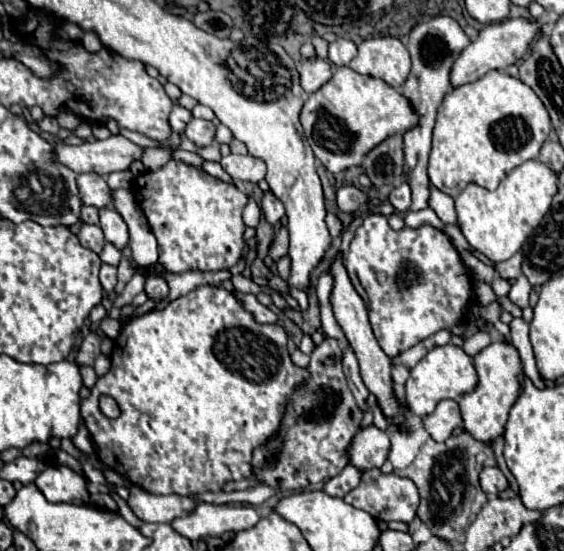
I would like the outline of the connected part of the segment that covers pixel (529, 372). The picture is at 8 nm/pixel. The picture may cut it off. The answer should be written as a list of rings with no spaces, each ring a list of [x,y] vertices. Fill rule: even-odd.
[[[513,319],[509,327],[511,327],[511,343],[519,351],[519,357],[521,357],[525,375],[535,383],[535,387],[539,387],[539,389],[545,387],[545,383],[541,381],[541,377],[537,373],[535,355],[533,355],[531,343],[529,343],[529,325],[523,319]]]

